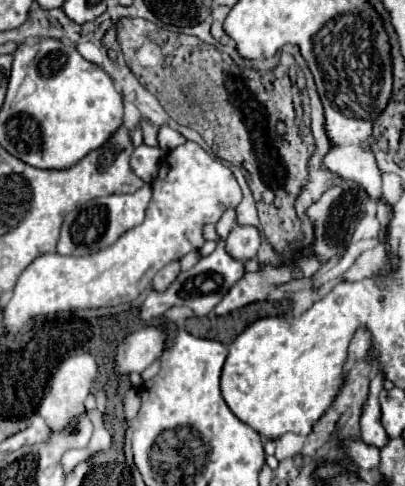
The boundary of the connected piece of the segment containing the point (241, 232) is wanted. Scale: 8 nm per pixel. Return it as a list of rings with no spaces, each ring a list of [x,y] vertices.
[[[234,227],[226,239],[226,251],[238,261],[254,259],[260,247],[260,233],[256,227]]]

